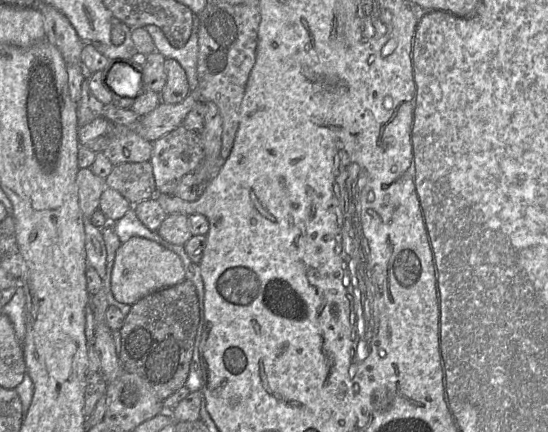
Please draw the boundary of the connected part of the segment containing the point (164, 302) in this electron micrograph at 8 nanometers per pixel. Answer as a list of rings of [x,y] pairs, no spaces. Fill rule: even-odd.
[[[188,279],[143,297],[131,305],[120,329],[123,369],[147,380],[157,398],[164,401],[186,384],[199,321],[197,290]]]

